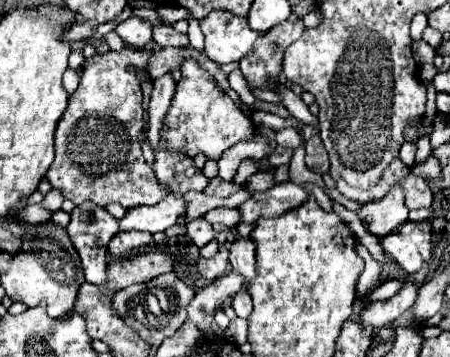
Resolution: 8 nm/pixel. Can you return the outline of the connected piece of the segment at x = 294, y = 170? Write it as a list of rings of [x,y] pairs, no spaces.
[[[300,146],[294,150],[293,157],[289,163],[289,181],[298,185],[302,183],[313,183],[325,189],[325,183],[320,174],[310,170],[305,164],[305,148]]]

